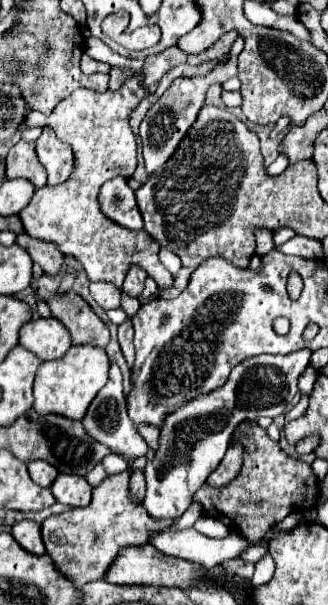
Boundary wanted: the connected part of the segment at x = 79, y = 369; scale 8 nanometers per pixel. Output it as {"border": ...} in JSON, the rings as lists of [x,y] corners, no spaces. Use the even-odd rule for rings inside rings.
{"border":[[[72,345],[64,357],[44,361],[34,381],[34,409],[38,413],[58,413],[72,419],[82,419],[90,401],[108,381],[110,359],[104,349],[94,345]]]}

